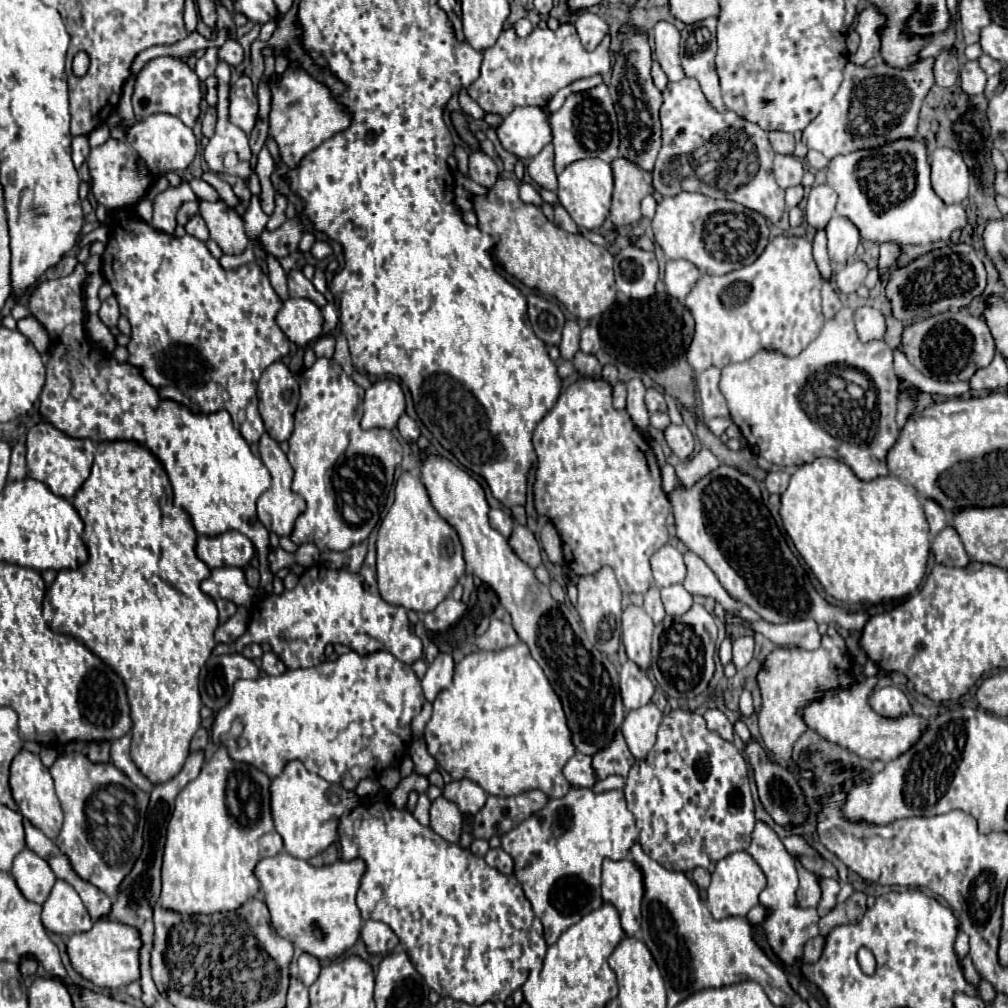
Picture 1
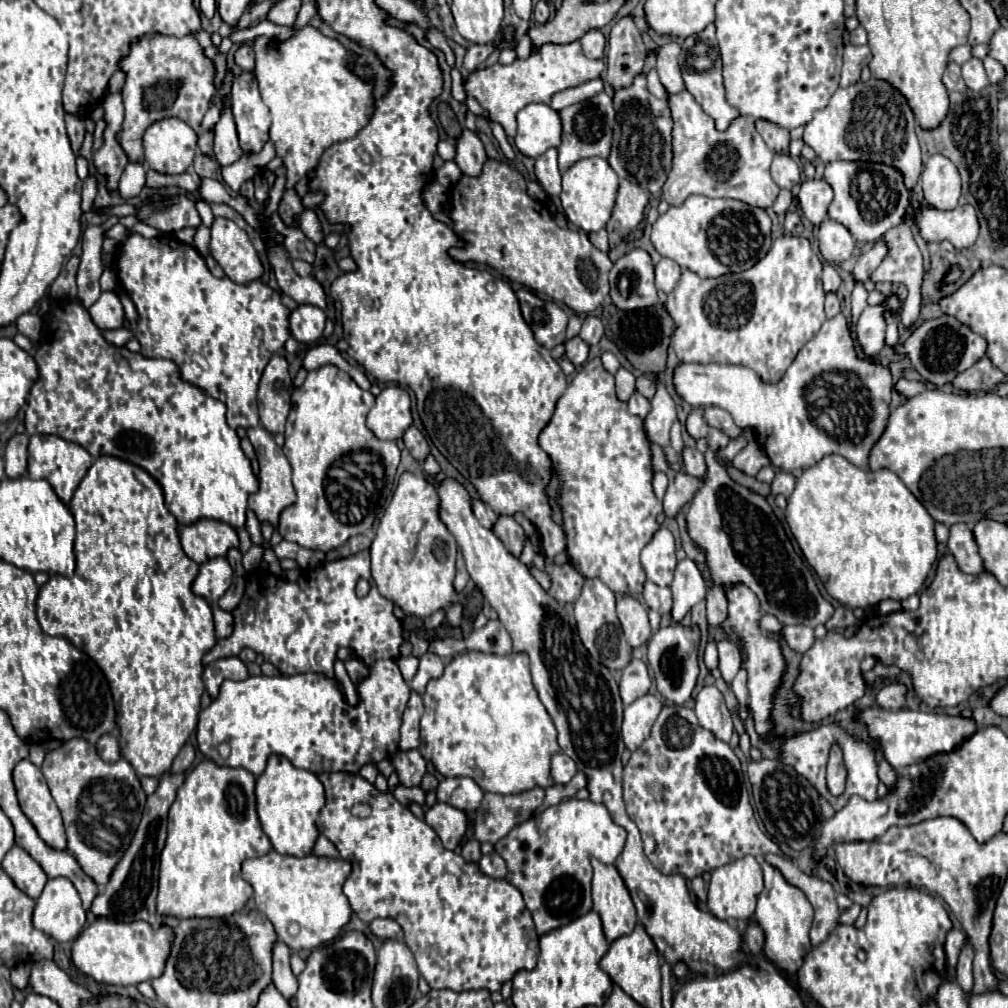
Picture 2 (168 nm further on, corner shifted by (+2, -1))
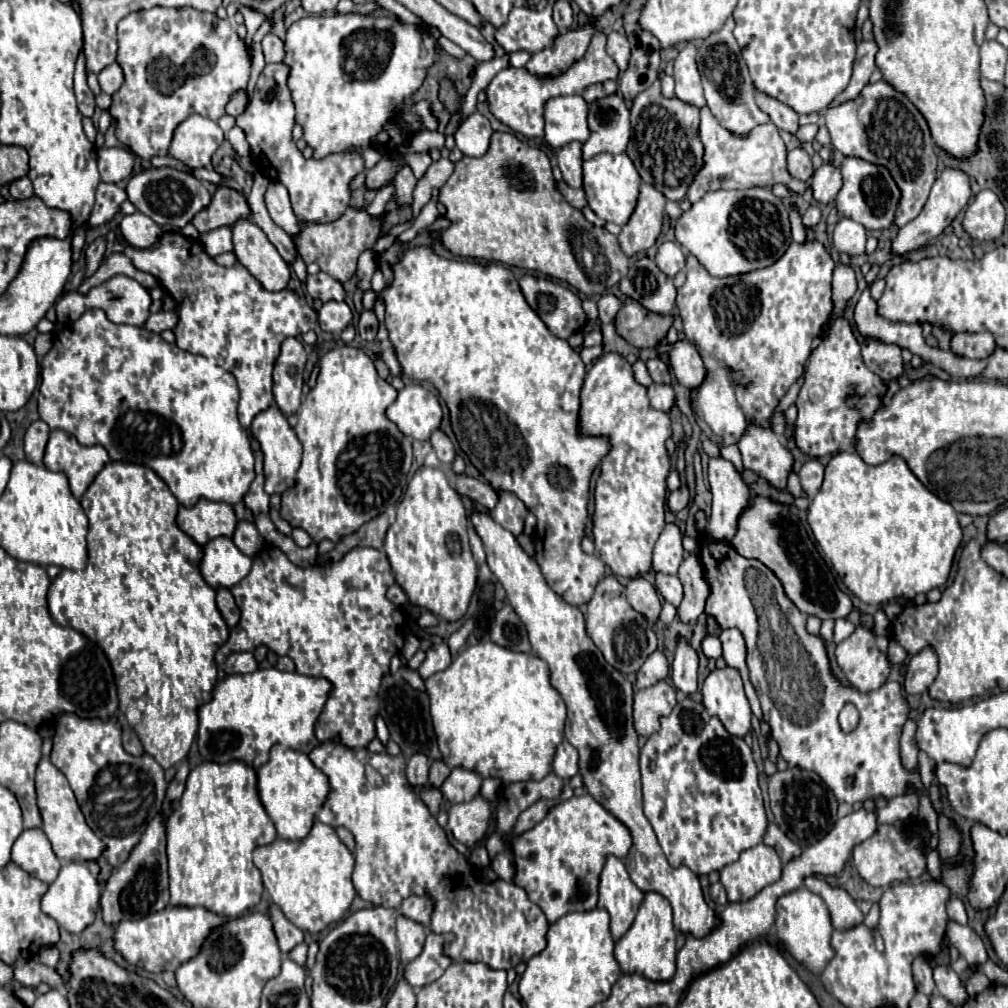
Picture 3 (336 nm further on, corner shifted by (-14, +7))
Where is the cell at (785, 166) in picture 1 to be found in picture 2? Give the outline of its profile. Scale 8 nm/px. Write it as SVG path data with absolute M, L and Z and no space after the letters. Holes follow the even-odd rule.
M776 154L772 162L772 180L780 188L794 188L800 182L800 166L788 154Z

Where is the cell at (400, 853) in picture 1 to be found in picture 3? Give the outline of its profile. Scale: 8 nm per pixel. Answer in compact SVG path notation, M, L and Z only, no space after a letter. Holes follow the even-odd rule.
M338 738L320 742L316 750L308 754L310 762L322 770L330 780L330 792L326 796L324 808L330 812L330 826L348 828L356 838L356 866L352 874L352 882L356 888L356 894L374 904L384 908L398 908L400 902L412 894L430 894L436 904L432 912L432 922L428 930L436 934L452 932L456 938L454 942L448 942L444 946L444 952L454 962L484 962L490 968L510 970L520 962L528 962L534 954L542 952L546 948L546 932L548 932L548 920L544 912L532 904L522 888L518 888L512 882L496 880L496 882L482 882L474 876L472 866L468 864L466 856L456 852L446 838L444 828L438 826L436 818L428 812L426 804L420 800L416 788L412 788L406 780L406 758L404 754L388 756L388 754L372 754L366 748L352 750L344 746ZM366 764L370 764L380 776L382 784L374 786L366 780Z

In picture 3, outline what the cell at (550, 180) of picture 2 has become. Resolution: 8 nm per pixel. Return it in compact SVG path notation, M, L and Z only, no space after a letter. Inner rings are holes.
M570 142L558 152L558 166L562 170L564 182L572 188L582 186L582 144Z

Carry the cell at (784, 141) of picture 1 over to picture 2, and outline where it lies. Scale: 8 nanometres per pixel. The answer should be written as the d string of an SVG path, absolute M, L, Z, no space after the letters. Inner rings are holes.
M758 120L756 122L756 130L762 136L762 140L766 142L766 146L774 152L786 154L788 152L788 144L790 144L790 132L786 128L780 128L772 122L766 120Z

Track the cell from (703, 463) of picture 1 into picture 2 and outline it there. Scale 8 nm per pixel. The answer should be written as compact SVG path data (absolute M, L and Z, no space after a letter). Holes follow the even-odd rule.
M666 470L668 476L668 490L664 496L664 514L666 516L676 516L696 494L700 480L692 478L690 474L682 470Z

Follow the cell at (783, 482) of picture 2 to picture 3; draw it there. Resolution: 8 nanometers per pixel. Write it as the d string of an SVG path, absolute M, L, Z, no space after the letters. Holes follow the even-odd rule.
M810 460L810 462L806 462L802 466L802 470L798 472L798 476L800 476L800 482L802 482L804 492L812 498L812 496L816 496L816 492L822 486L822 480L824 480L824 464L818 462L818 460Z

